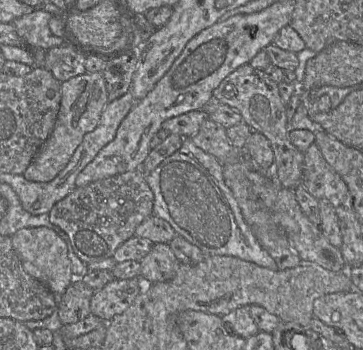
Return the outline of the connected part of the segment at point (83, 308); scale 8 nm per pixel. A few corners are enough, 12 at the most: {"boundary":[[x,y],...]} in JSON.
{"boundary":[[75,278],[58,296],[61,323],[89,316],[94,292]]}

